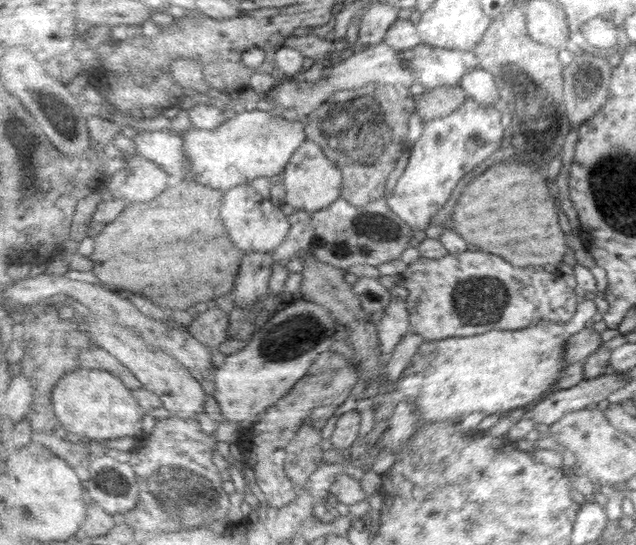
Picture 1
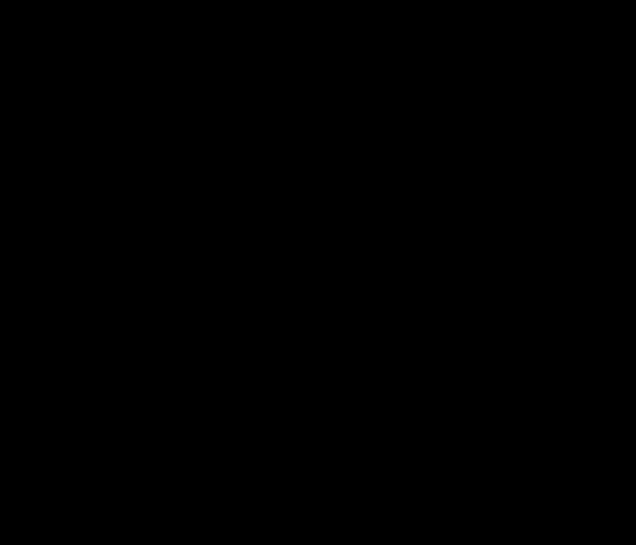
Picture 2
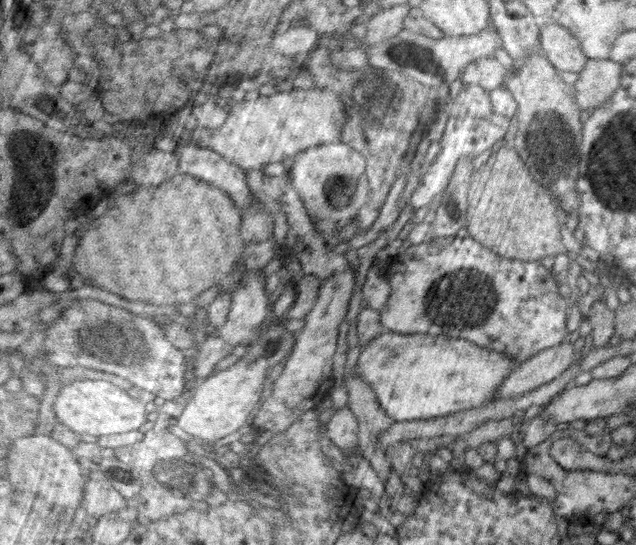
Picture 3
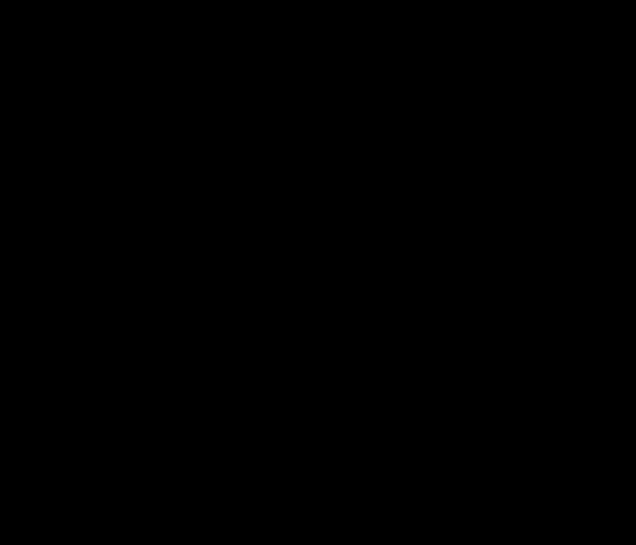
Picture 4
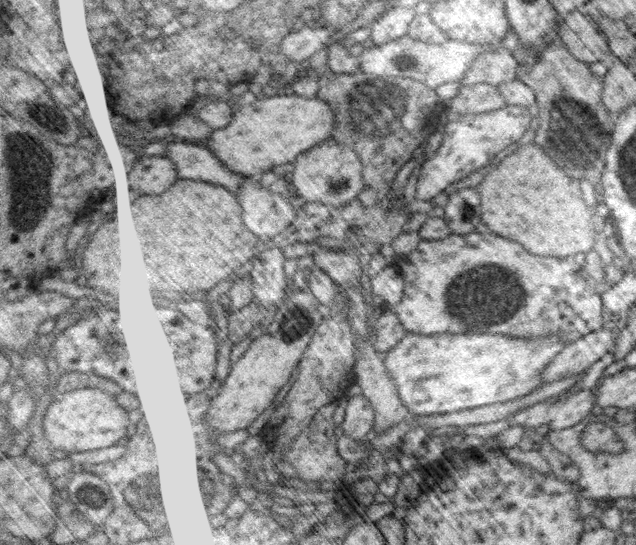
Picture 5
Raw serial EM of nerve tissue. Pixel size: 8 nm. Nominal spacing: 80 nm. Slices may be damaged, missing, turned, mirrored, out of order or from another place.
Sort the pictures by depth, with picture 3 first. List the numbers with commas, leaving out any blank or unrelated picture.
3, 5, 1

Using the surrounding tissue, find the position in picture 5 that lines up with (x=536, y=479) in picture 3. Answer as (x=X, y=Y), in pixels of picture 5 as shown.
(x=562, y=463)

